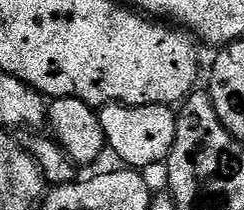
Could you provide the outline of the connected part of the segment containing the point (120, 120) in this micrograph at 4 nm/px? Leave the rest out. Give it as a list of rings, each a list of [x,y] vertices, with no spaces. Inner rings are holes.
[[[108,103],[97,112],[100,125],[103,126],[106,146],[114,150],[130,169],[147,169],[165,164],[170,156],[172,145],[176,141],[178,116],[173,106],[165,103],[136,105],[129,107],[123,103]]]

